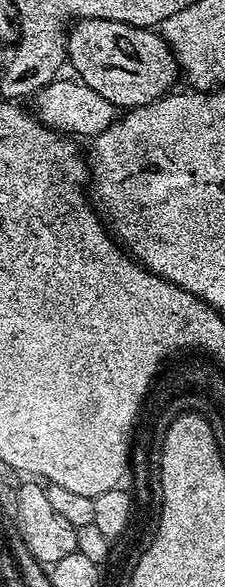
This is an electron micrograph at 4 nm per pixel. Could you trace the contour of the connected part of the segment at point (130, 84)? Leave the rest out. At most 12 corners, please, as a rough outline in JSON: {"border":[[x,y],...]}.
{"border":[[86,17],[67,37],[80,82],[118,110],[179,81],[156,28]]}

